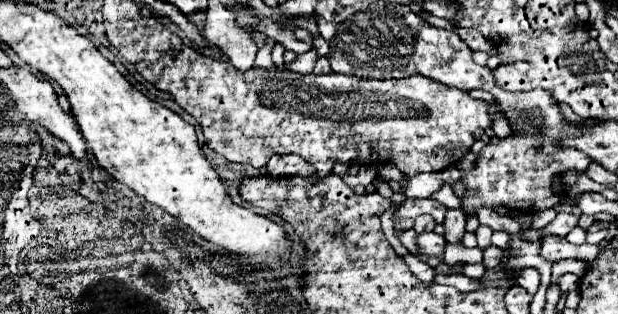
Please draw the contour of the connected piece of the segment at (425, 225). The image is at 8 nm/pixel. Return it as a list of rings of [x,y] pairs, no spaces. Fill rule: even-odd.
[[[421,215],[421,217],[415,219],[415,227],[413,229],[417,233],[423,233],[423,231],[433,231],[433,227],[435,227],[435,219],[431,215]]]

